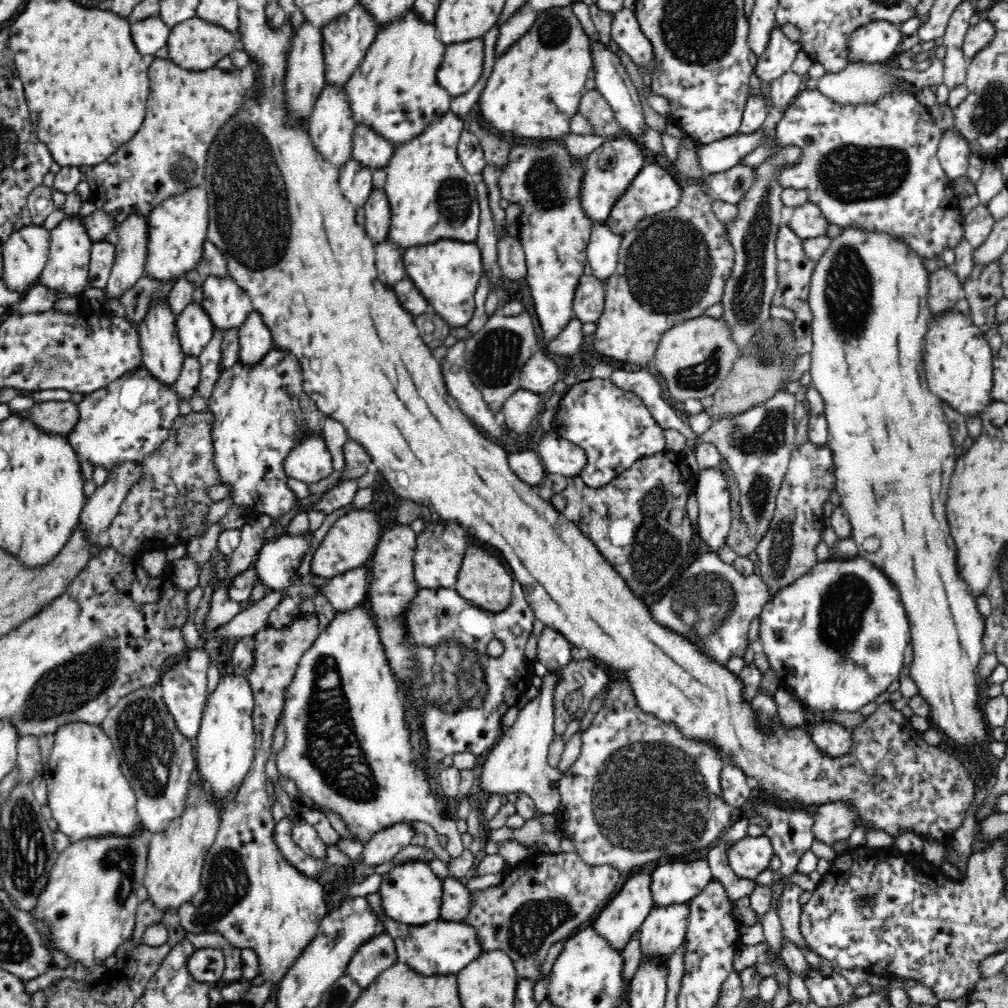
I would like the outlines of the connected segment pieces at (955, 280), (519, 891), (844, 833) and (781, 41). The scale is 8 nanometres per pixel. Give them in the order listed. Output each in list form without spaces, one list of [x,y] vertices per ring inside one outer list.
[[[942,266],[928,273],[928,306],[937,315],[946,309],[954,309],[956,301],[963,296],[961,280],[953,266]]]
[[[534,851],[529,858],[518,865],[512,865],[504,872],[503,880],[499,885],[484,890],[474,890],[474,906],[464,922],[474,925],[478,929],[478,937],[482,943],[482,950],[492,952],[501,950],[510,957],[515,966],[519,979],[526,979],[538,983],[543,979],[543,965],[550,946],[558,940],[570,938],[575,935],[580,924],[594,918],[616,892],[622,874],[614,865],[590,865],[580,858],[578,853],[568,852],[562,854],[540,853]]]
[[[838,799],[814,808],[814,838],[831,846],[834,841],[848,839],[858,822],[858,805]]]
[[[778,25],[772,28],[768,44],[754,67],[754,73],[767,90],[776,78],[780,78],[784,72],[791,70],[794,59],[803,50],[800,42],[792,42],[780,27]]]

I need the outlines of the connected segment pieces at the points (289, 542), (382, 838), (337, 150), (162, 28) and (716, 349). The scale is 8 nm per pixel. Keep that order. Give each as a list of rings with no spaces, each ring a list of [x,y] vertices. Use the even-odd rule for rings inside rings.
[[[306,530],[302,534],[294,534],[294,536],[290,536],[290,534],[282,535],[275,542],[265,545],[260,550],[256,562],[254,562],[256,571],[260,575],[261,584],[269,586],[272,591],[281,594],[280,602],[270,612],[267,623],[272,629],[290,627],[292,622],[299,616],[302,604],[306,600],[312,600],[314,596],[318,596],[322,592],[322,588],[314,588],[314,584],[310,581],[306,582],[306,578],[300,573],[300,567],[302,567],[307,555],[314,548],[313,538],[312,530]]]
[[[396,823],[376,831],[364,844],[360,860],[366,866],[380,866],[392,860],[398,852],[410,845],[414,828],[409,823]]]
[[[326,82],[317,94],[308,122],[313,142],[321,150],[324,159],[336,164],[338,170],[341,164],[353,154],[353,137],[357,125],[354,120],[354,109],[348,101],[345,87],[346,85],[337,86],[331,82]]]
[[[150,16],[132,24],[132,36],[140,50],[140,54],[156,54],[162,46],[166,46],[171,29],[160,16]]]
[[[702,315],[667,330],[658,344],[654,364],[658,374],[666,381],[669,396],[684,402],[689,398],[701,400],[718,391],[740,354],[740,345],[732,337],[726,317]]]

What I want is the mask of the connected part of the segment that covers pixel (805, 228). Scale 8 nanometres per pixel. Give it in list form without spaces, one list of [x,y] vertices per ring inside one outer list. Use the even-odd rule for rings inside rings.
[[[812,201],[794,208],[788,223],[794,233],[803,239],[826,236],[830,228],[830,221],[824,217],[822,209]]]

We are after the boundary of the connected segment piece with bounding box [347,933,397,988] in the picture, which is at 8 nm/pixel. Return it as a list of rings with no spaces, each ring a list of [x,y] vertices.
[[[388,933],[374,936],[352,956],[347,975],[364,988],[364,984],[370,984],[384,968],[396,962],[396,954],[393,938]]]

